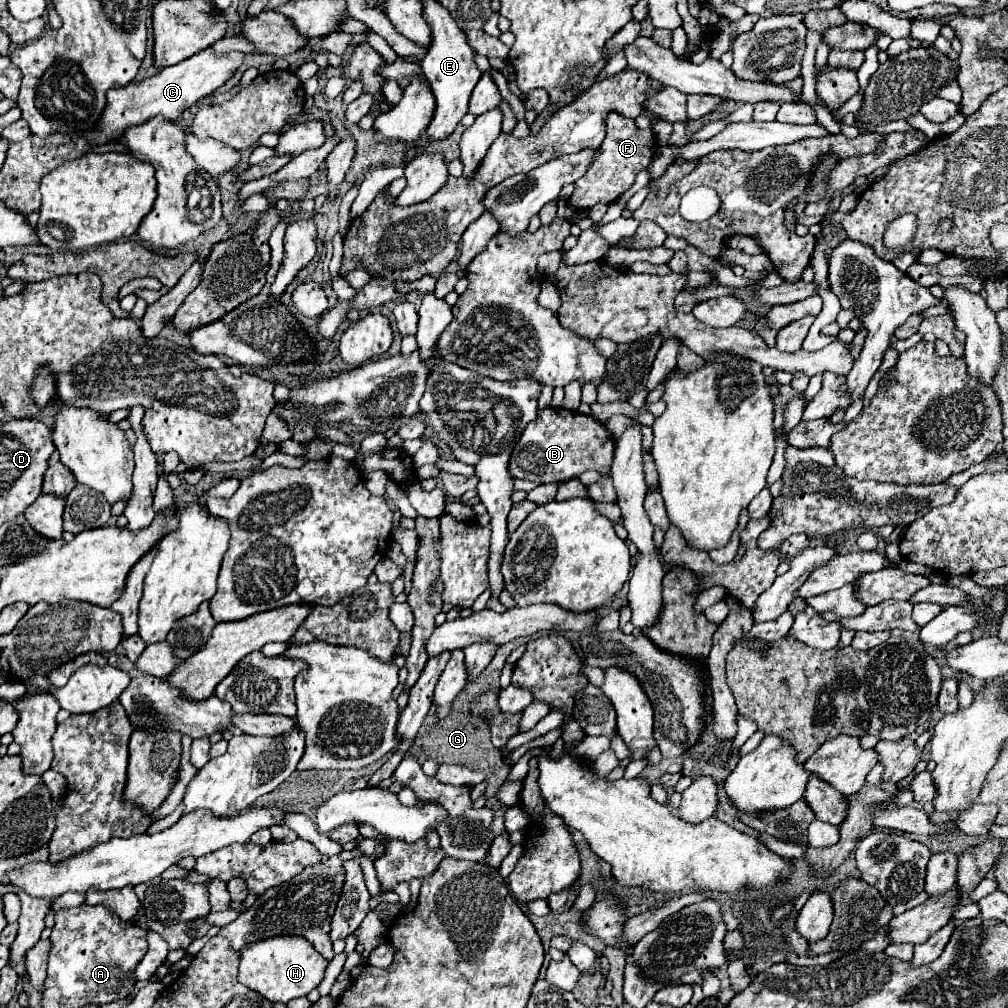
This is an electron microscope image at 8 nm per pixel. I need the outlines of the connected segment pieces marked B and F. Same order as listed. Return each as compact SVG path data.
M543 408L537 420L527 424L523 430L509 462L509 472L515 478L533 480L539 484L565 482L577 478L587 470L605 472L611 468L615 452L615 438L605 424L597 422L593 416L571 412L565 408Z
M613 112L607 116L607 136L601 144L601 154L595 158L595 162L589 166L587 174L575 182L575 192L569 198L569 204L577 210L593 208L595 204L611 204L617 200L625 190L629 190L635 182L635 176L647 168L647 164L653 160L657 148L655 148L655 136L653 132L641 130L635 126L633 120Z

